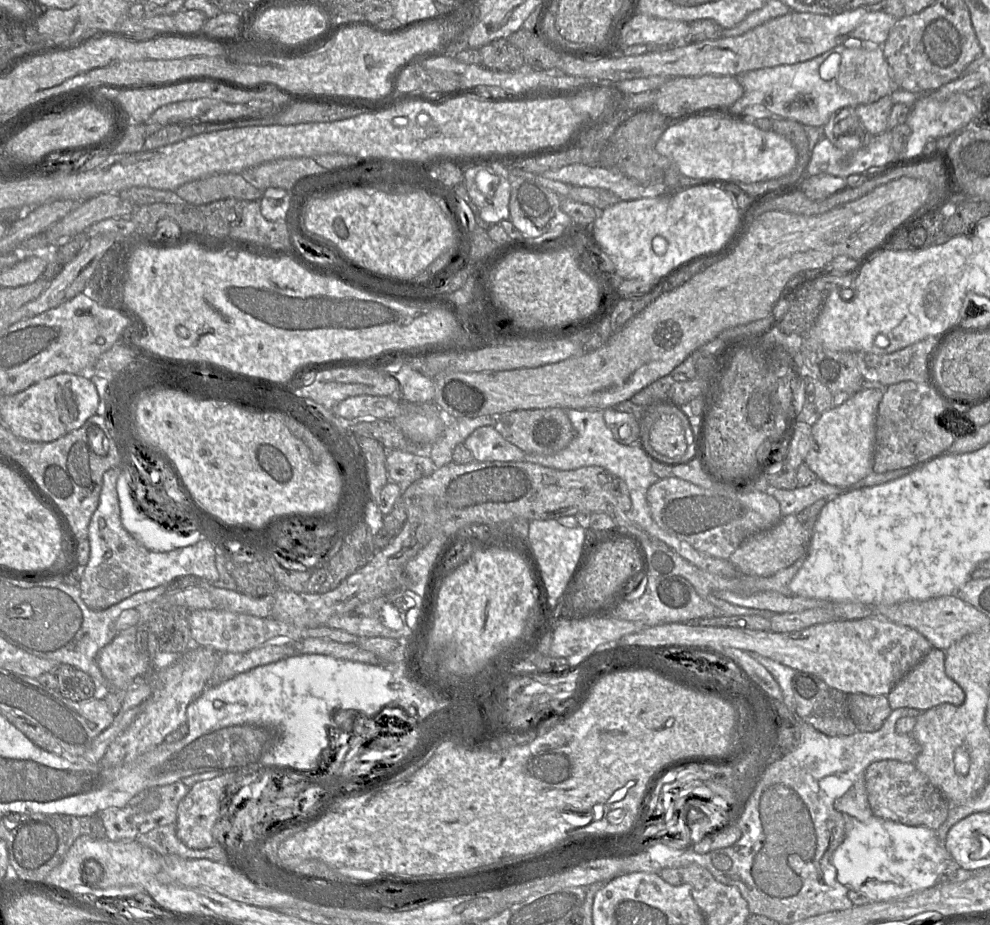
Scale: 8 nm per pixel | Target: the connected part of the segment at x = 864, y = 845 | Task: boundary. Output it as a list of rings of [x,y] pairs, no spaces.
[[[872,815],[866,821],[859,821],[858,819],[850,819],[850,828],[847,832],[841,845],[832,853],[831,864],[836,869],[837,880],[847,886],[850,890],[862,892],[867,895],[872,902],[890,901],[900,897],[905,897],[910,894],[923,891],[937,884],[937,875],[939,875],[939,864],[948,857],[948,851],[945,847],[945,841],[940,841],[935,830],[921,826],[907,826],[890,820],[884,820]]]

